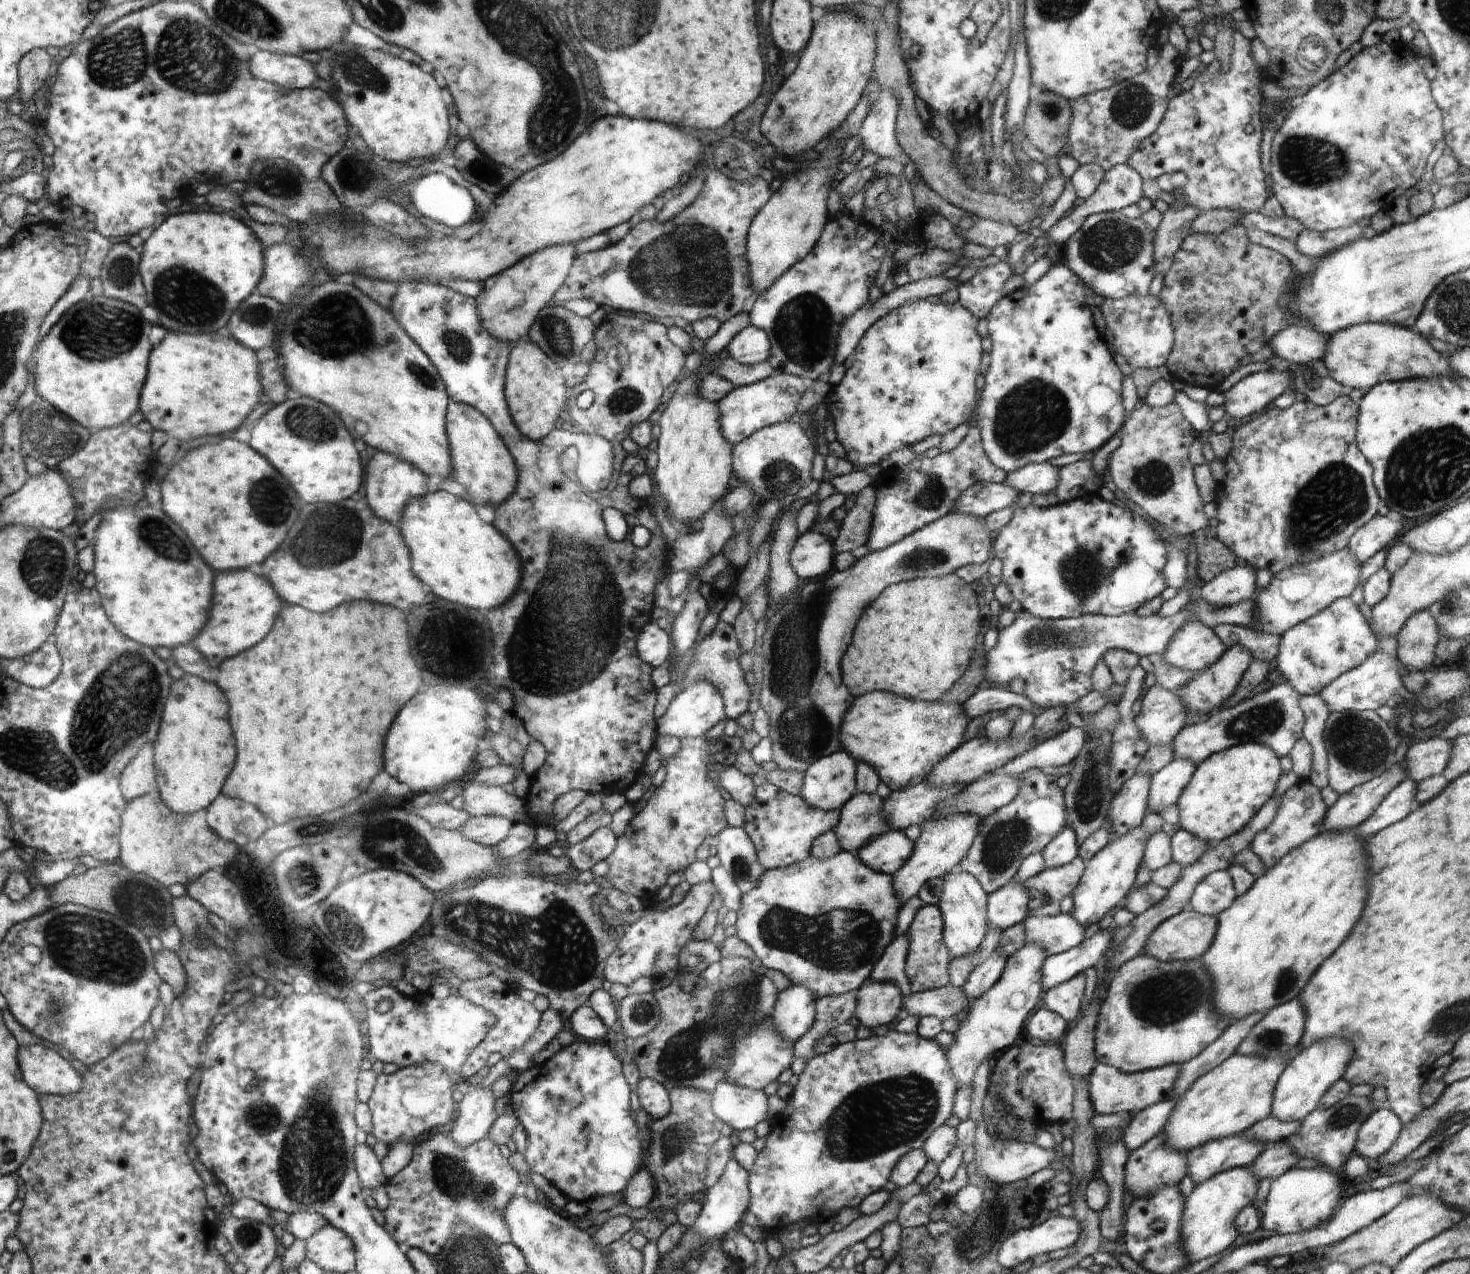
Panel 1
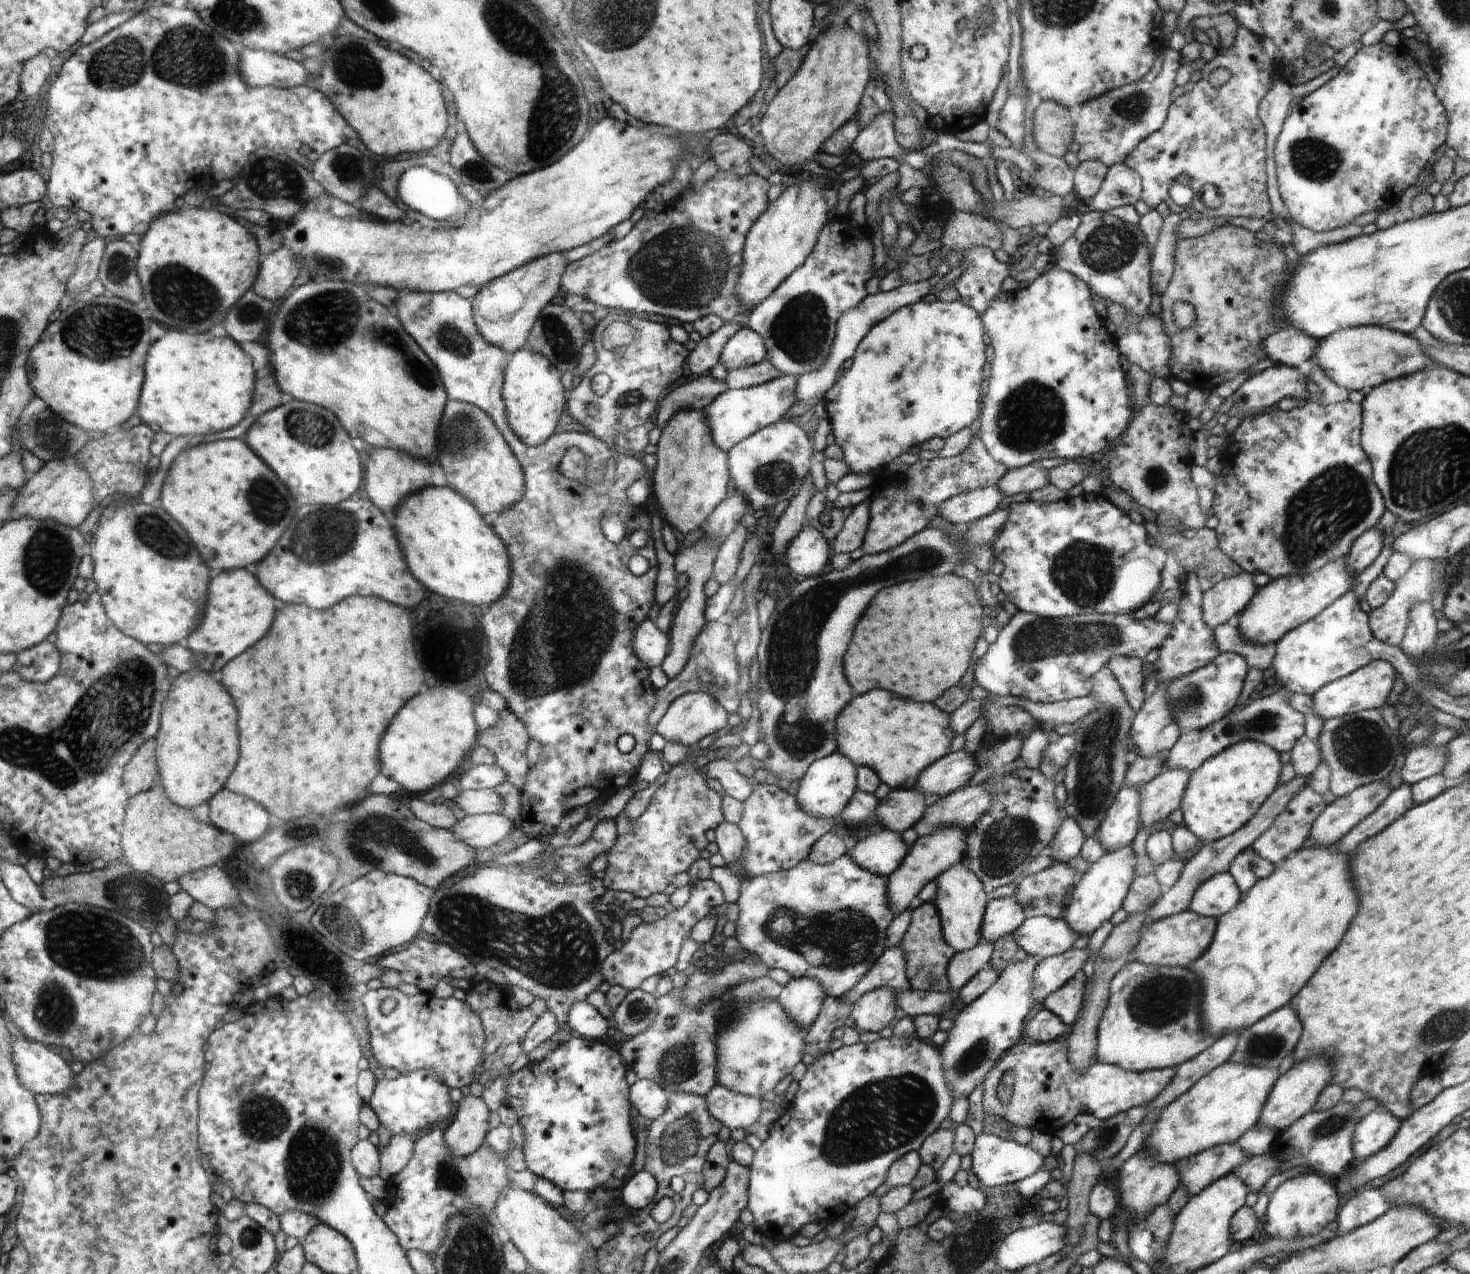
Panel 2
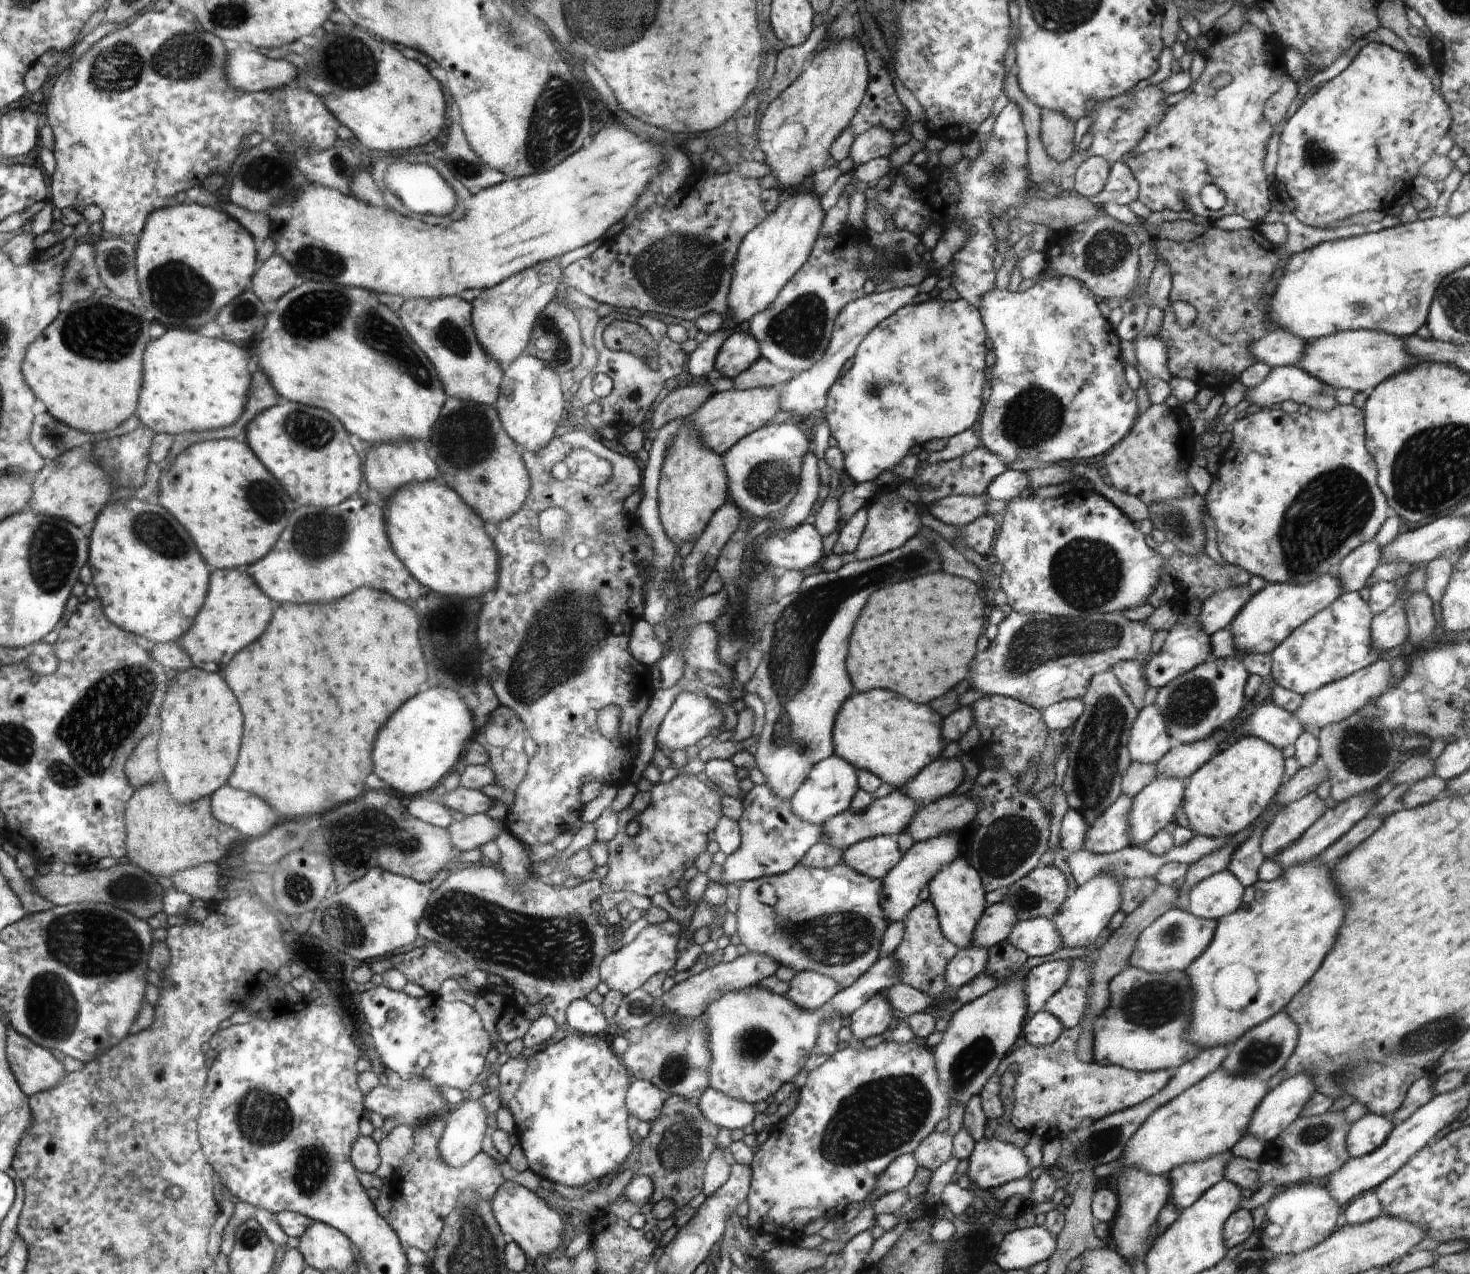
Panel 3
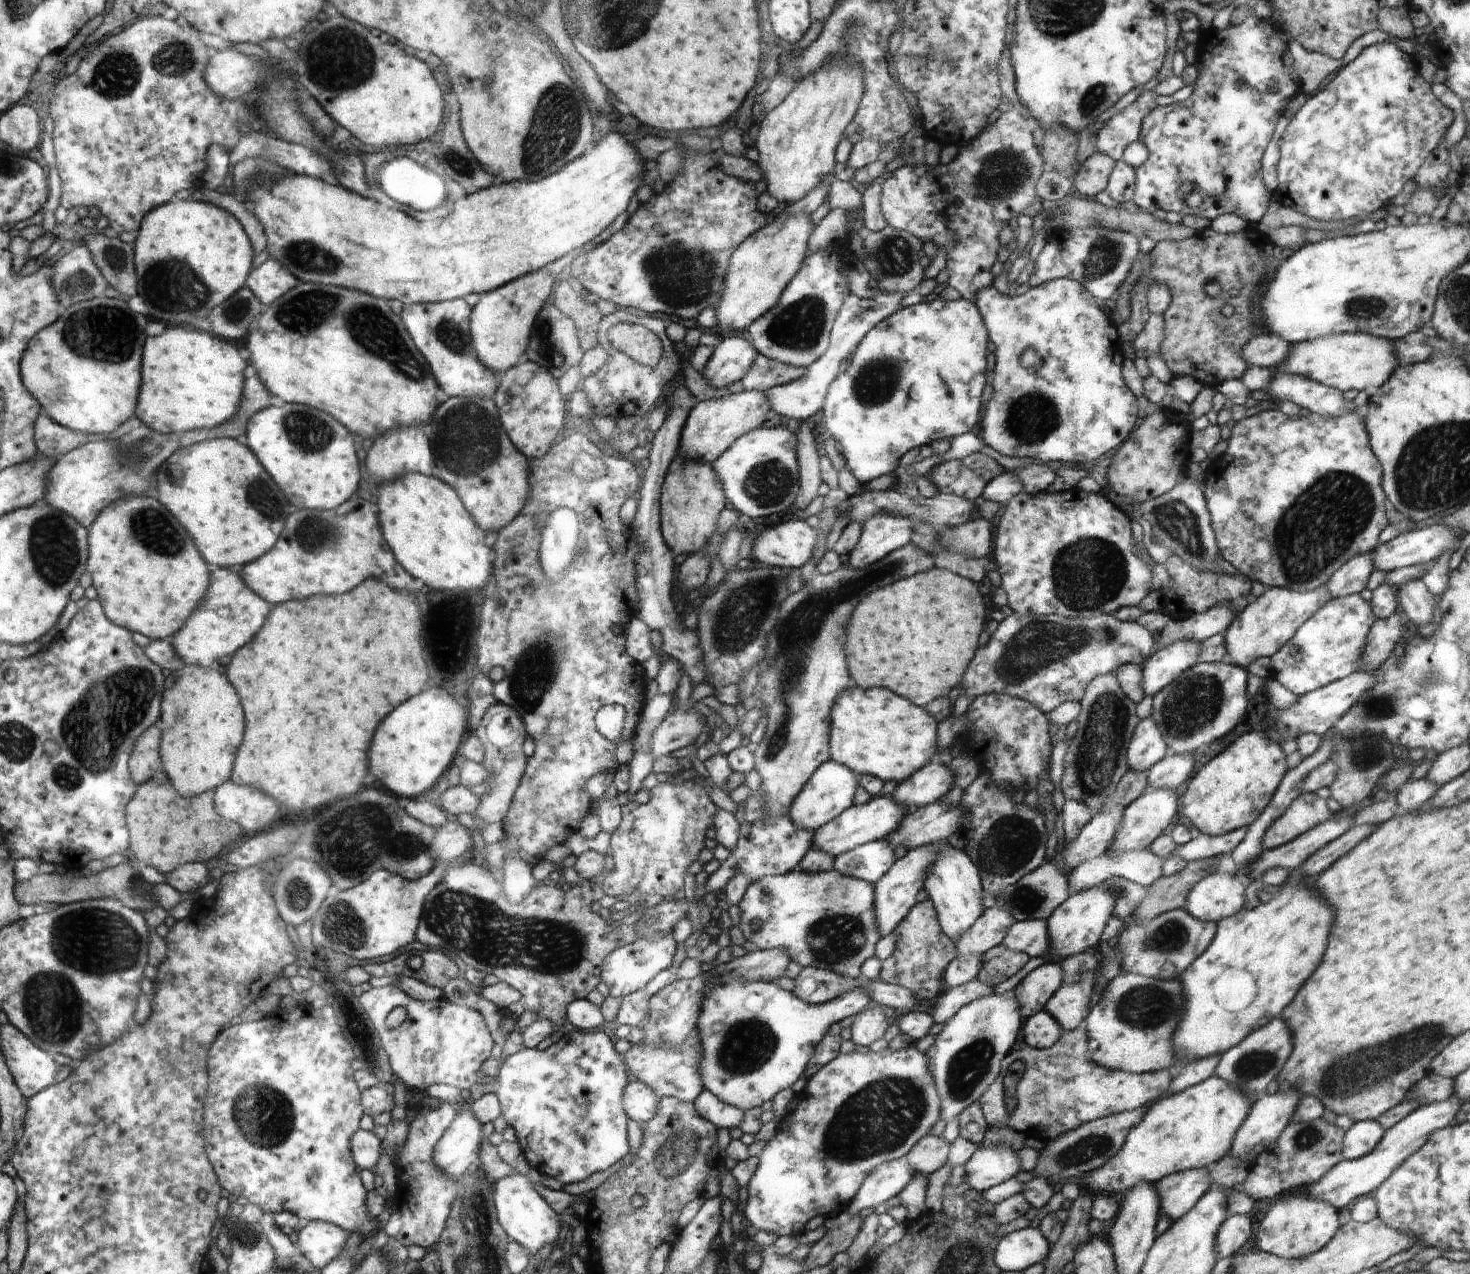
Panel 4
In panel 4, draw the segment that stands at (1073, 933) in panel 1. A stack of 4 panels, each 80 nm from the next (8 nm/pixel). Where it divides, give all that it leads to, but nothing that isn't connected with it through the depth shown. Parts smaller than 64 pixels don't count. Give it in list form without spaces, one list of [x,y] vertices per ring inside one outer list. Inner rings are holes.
[[[1043,919],[1015,921],[1008,928],[1003,944],[1010,950],[1024,952],[1030,958],[1050,955],[1048,924]]]

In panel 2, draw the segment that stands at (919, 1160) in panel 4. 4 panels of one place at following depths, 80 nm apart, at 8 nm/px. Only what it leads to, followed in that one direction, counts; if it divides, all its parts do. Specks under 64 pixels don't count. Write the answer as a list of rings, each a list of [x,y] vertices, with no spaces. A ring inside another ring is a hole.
[[[938,1128],[930,1136],[927,1136],[917,1150],[922,1164],[930,1165],[938,1172],[950,1153],[955,1151],[953,1147],[954,1139],[955,1131],[952,1128]]]

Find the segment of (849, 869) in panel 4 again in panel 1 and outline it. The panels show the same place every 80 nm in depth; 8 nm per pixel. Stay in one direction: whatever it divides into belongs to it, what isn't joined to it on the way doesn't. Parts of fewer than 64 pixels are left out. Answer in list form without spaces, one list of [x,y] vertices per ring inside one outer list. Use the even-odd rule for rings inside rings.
[[[888,829],[879,837],[873,838],[868,844],[858,849],[856,856],[872,870],[893,875],[911,857],[914,850],[914,842],[906,837],[904,831]]]

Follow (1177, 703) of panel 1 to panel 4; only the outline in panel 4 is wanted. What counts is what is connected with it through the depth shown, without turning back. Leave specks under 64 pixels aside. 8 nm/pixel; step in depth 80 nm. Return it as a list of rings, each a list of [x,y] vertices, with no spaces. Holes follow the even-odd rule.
[[[1152,714],[1139,720],[1127,749],[1128,769],[1134,772],[1150,771],[1154,764],[1169,753],[1168,744],[1162,738]]]

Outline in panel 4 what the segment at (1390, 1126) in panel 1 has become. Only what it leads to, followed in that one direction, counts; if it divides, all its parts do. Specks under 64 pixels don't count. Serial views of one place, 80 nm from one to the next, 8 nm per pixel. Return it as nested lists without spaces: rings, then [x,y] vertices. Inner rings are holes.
[[[1362,1120],[1352,1124],[1345,1132],[1343,1150],[1344,1159],[1358,1159],[1376,1149],[1384,1138],[1386,1130],[1378,1120]]]

